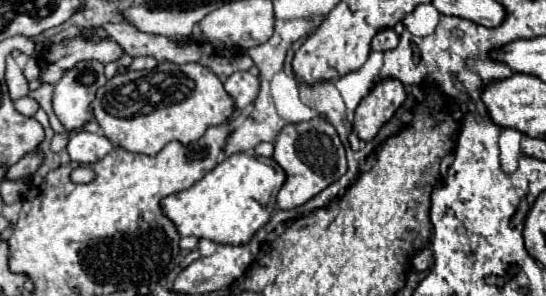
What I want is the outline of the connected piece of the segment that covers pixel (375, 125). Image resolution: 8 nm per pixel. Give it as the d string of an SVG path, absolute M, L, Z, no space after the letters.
M387 78L377 82L357 106L353 130L363 142L373 140L377 132L383 128L383 124L391 120L391 116L403 102L405 102L405 88L399 80Z

